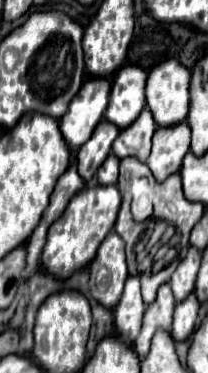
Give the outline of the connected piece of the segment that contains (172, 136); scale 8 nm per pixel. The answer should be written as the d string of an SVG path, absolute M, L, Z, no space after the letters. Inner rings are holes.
M185 122L173 126L159 126L153 134L153 148L147 160L157 182L179 172L183 156L189 152L189 126Z

